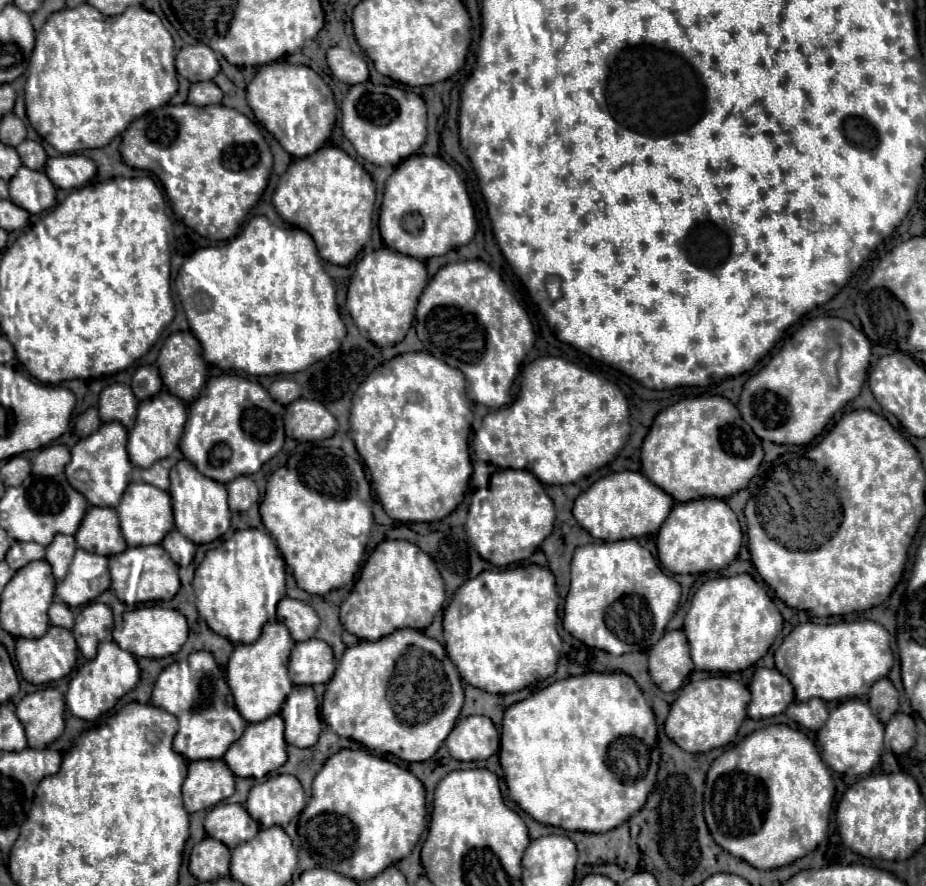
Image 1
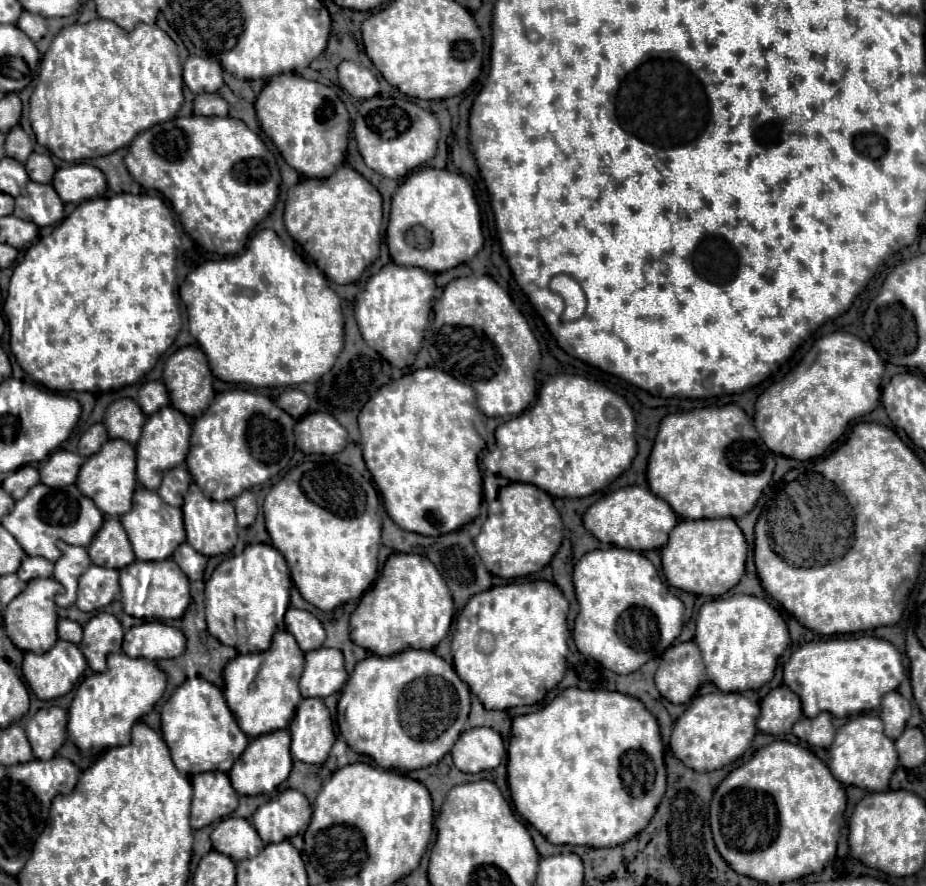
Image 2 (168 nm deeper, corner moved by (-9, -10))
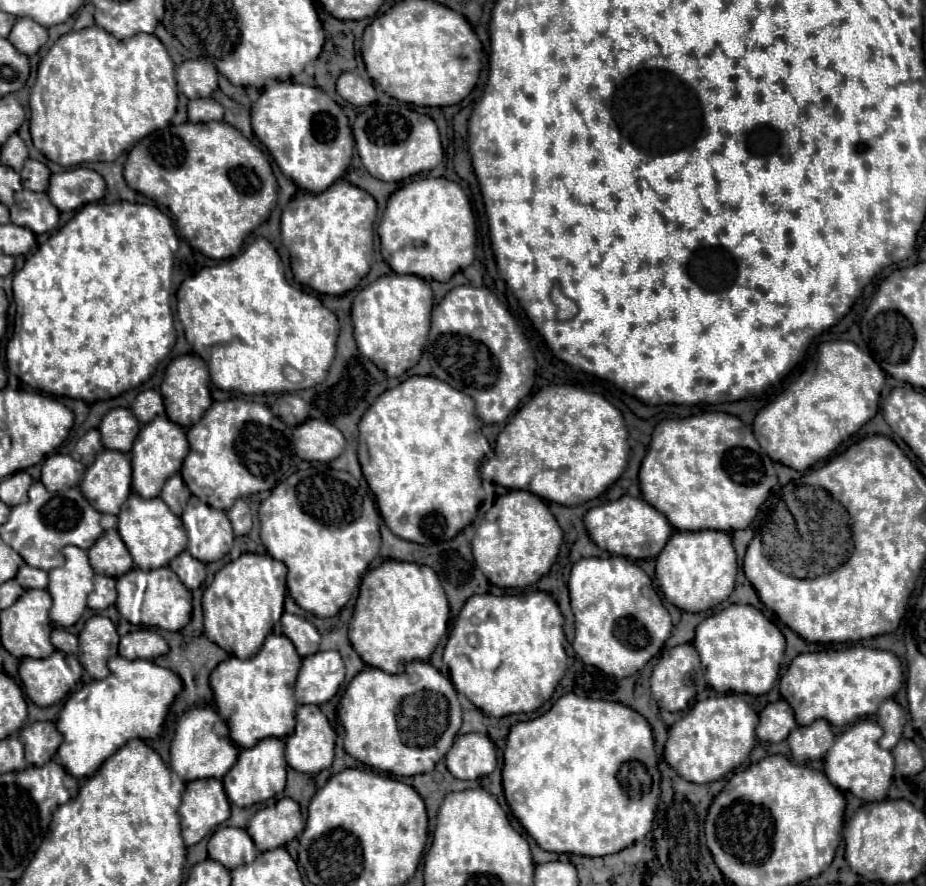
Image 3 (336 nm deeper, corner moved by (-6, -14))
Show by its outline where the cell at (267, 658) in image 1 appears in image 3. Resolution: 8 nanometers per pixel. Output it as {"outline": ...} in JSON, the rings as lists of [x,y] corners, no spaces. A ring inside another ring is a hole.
{"outline":[[[270,633],[256,657],[228,657],[210,673],[216,709],[226,721],[232,741],[240,749],[250,749],[266,737],[282,739],[294,731],[294,683],[300,663],[300,655],[294,651],[290,639],[280,633]]]}

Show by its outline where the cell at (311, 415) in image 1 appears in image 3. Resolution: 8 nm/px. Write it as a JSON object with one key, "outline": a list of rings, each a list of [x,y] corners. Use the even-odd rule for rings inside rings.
{"outline":[[[308,419],[306,423],[292,429],[294,451],[300,459],[328,463],[336,459],[346,445],[344,435],[326,421]]]}

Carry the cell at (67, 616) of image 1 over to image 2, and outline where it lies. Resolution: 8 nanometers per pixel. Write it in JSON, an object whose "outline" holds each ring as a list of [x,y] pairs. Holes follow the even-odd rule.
{"outline":[[[59,619],[57,633],[59,633],[59,639],[69,641],[69,643],[81,643],[81,637],[83,637],[81,625],[75,621],[69,621],[69,619]]]}

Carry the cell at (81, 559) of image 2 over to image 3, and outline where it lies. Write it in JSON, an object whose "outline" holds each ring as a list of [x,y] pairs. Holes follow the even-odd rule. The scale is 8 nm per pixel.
{"outline":[[[64,547],[62,553],[64,553],[64,557],[66,557],[66,563],[64,563],[62,567],[52,569],[52,571],[48,573],[48,575],[50,575],[48,591],[50,591],[52,601],[54,601],[54,605],[52,605],[52,609],[50,609],[50,619],[52,619],[54,623],[58,623],[58,625],[70,627],[70,625],[74,625],[74,623],[80,619],[80,615],[82,615],[84,609],[86,609],[86,597],[88,597],[88,593],[94,589],[94,583],[92,583],[94,571],[92,571],[92,567],[90,567],[90,563],[88,563],[86,551],[82,551],[82,549],[78,549],[78,547]]]}

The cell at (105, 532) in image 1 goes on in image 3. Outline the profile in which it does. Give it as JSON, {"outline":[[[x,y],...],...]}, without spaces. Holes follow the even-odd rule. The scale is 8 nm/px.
{"outline":[[[116,529],[104,531],[102,539],[98,539],[98,543],[88,549],[88,557],[92,569],[98,575],[120,577],[132,569],[130,551],[126,551],[126,545],[122,543]]]}

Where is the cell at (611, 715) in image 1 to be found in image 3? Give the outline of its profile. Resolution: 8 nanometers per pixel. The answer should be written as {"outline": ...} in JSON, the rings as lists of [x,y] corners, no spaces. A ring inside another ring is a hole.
{"outline":[[[576,693],[562,695],[544,715],[516,723],[510,729],[502,777],[512,813],[544,851],[586,857],[612,855],[642,841],[652,829],[660,795],[660,771],[648,721],[622,703],[580,697]]]}

